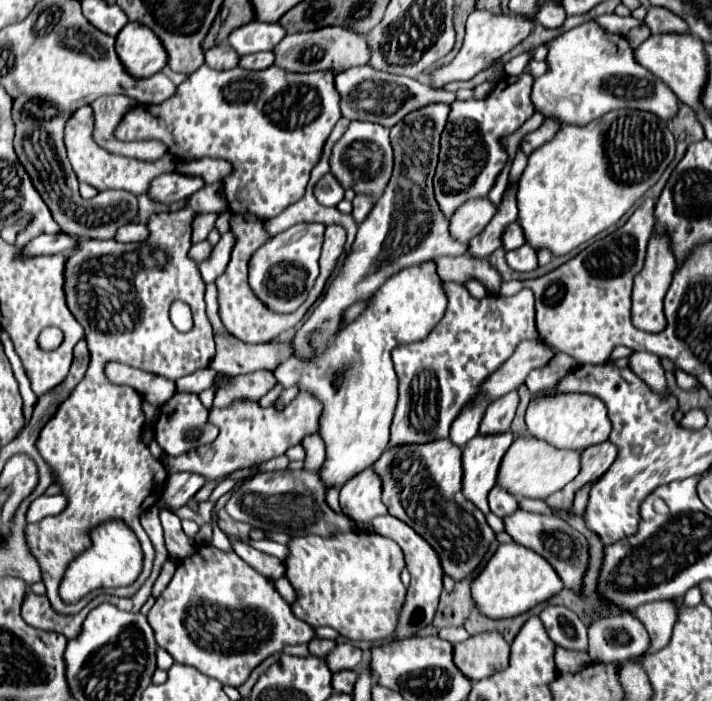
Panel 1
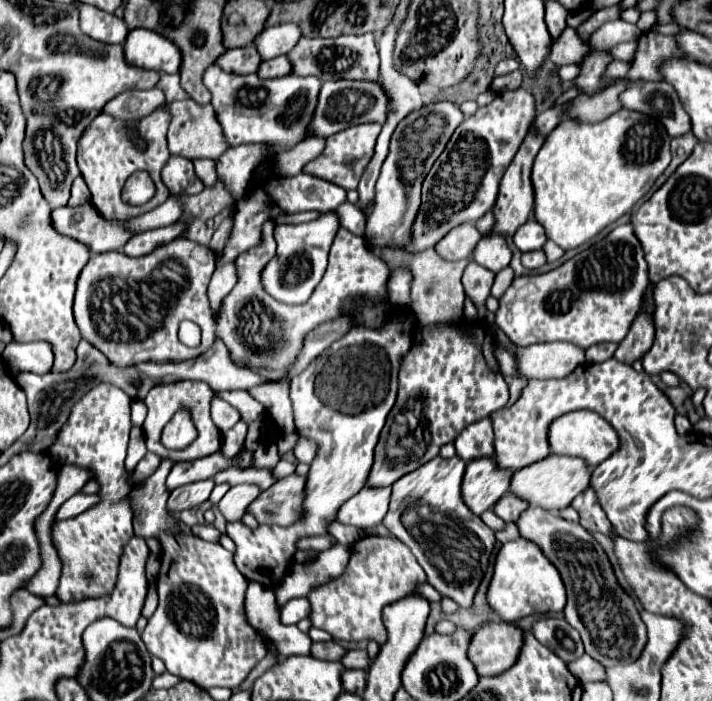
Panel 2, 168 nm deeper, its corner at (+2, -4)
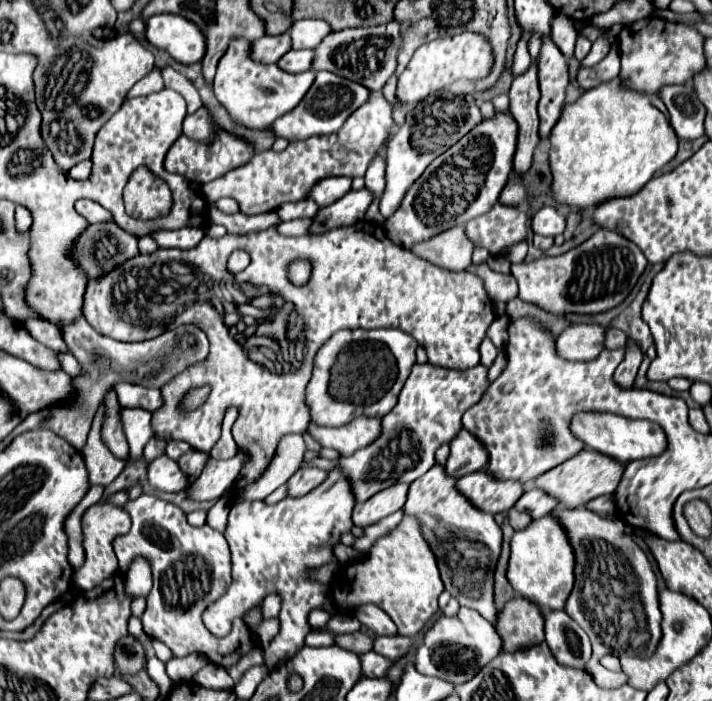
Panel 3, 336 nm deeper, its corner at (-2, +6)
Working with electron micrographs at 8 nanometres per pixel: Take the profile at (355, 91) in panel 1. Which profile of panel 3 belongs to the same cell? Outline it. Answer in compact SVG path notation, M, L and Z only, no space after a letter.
M317 72L315 82L307 92L307 96L291 112L287 112L287 116L275 120L275 132L279 138L287 138L287 140L305 140L317 134L337 132L343 126L343 122L349 118L349 114L367 102L369 94L371 92L357 82L345 80L331 72Z

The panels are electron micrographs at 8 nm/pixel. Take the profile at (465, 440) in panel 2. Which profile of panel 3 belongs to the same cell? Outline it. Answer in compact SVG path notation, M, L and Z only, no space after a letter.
M465 428L451 440L453 452L445 464L445 470L451 478L459 480L471 472L479 472L487 466L487 450L483 444Z

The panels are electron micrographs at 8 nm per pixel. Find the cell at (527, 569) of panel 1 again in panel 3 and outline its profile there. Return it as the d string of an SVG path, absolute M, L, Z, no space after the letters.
M545 516L533 520L525 530L513 534L507 578L519 596L535 602L545 610L563 610L567 596L573 590L575 582L573 570L575 570L575 552L557 516Z

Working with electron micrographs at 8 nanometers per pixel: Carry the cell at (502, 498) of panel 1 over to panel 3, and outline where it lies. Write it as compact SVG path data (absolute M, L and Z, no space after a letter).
M533 488L529 492L525 492L519 502L515 504L515 508L519 512L527 512L531 514L533 518L543 518L543 516L549 516L551 512L555 512L559 506L559 500L555 500L553 496L549 496L547 492L539 490L539 488Z

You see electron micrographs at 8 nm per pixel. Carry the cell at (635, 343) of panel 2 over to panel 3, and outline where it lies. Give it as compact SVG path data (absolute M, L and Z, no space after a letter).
M628 340L625 358L614 372L615 384L619 384L621 388L631 388L641 364L641 358L643 358L641 350L631 340Z

